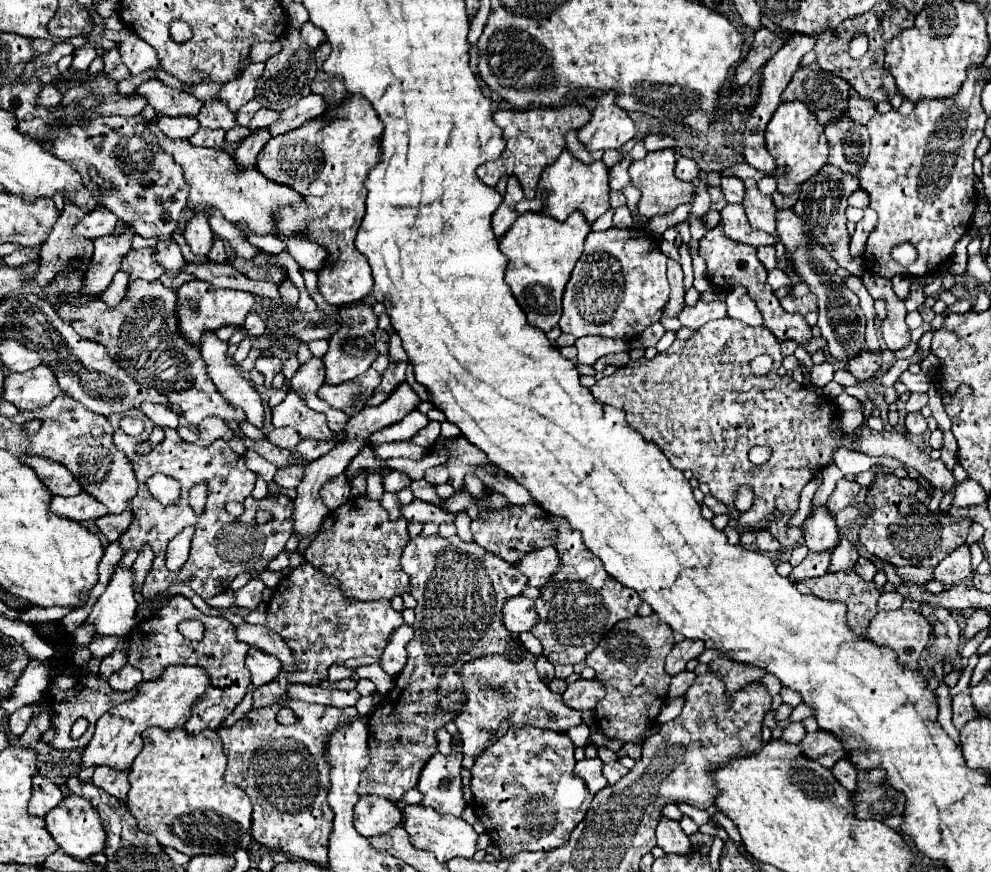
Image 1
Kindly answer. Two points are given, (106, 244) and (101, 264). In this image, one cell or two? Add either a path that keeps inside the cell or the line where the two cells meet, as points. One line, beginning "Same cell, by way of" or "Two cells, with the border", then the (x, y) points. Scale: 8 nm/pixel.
Same cell, by way of (110, 255)

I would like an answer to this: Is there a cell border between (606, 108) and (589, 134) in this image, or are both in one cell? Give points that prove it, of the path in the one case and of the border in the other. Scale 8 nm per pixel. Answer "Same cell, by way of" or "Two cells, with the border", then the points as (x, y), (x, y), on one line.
Same cell, by way of (588, 133)

